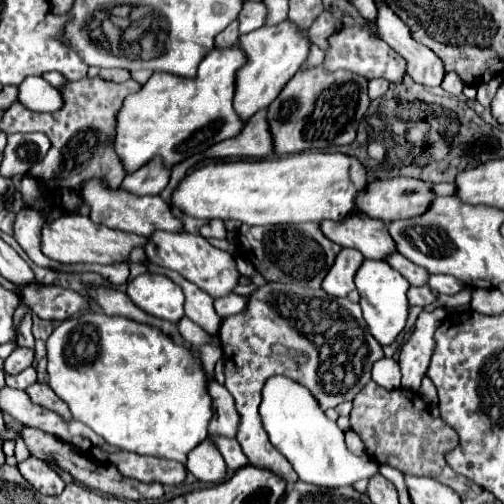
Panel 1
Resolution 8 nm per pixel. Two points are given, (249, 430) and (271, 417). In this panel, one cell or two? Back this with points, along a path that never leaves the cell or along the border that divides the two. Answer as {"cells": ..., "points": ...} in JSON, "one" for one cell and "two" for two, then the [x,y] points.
{"cells":"two","points":[[284,456],[270,443],[258,413],[264,383],[270,378]]}

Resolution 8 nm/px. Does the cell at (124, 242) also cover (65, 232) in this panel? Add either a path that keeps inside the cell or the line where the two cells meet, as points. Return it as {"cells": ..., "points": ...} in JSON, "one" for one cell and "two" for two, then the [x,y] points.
{"cells":"one","points":[[114,247]]}

